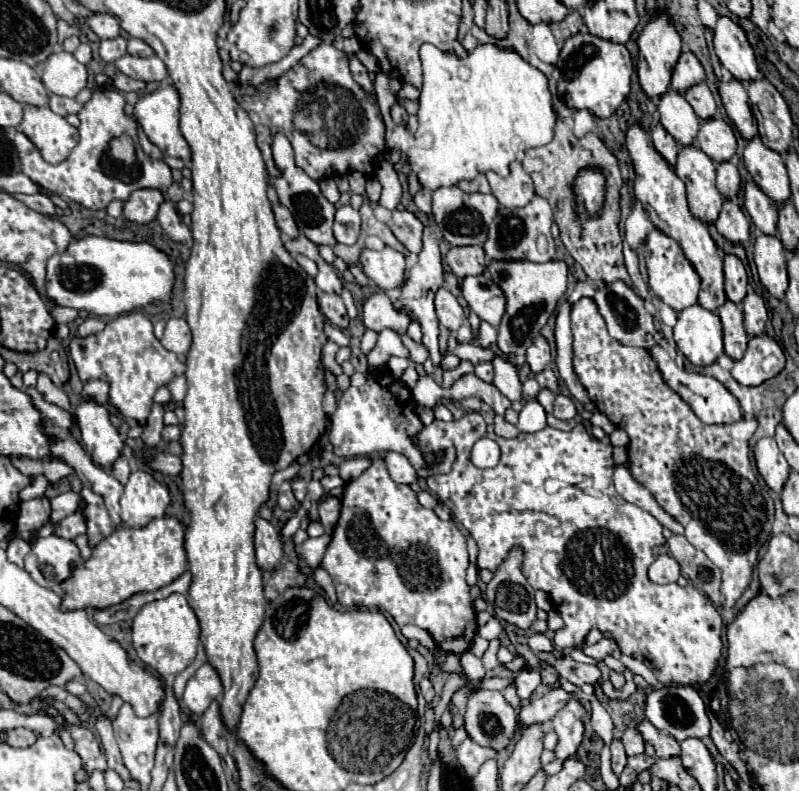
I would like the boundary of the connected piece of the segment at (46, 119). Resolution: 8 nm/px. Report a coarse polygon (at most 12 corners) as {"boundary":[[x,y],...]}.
{"boundary":[[24,106],[22,132],[50,164],[78,130],[48,106]]}

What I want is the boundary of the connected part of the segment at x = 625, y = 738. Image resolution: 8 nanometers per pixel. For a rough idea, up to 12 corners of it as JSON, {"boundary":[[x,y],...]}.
{"boundary":[[628,728],[622,734],[626,756],[644,752],[644,740],[636,728]]}

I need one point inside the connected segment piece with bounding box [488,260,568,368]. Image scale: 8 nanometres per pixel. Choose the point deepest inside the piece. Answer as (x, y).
(532, 290)

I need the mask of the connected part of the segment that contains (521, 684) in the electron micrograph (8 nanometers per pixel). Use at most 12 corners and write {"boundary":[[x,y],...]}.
{"boundary":[[538,670],[516,674],[516,692],[520,700],[528,700],[540,684]]}

